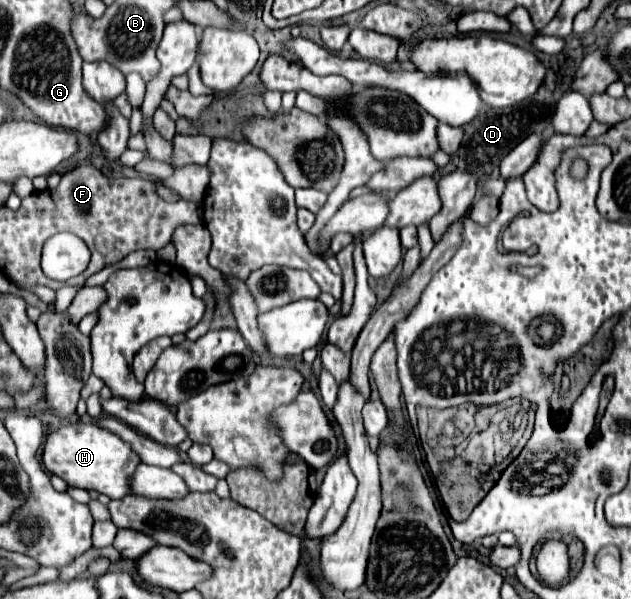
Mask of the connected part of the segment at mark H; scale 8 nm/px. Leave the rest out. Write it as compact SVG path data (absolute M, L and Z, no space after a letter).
M65 423L51 431L43 445L43 465L51 475L67 481L69 487L103 493L109 499L121 499L129 493L129 475L139 465L137 455L117 435L93 423Z

